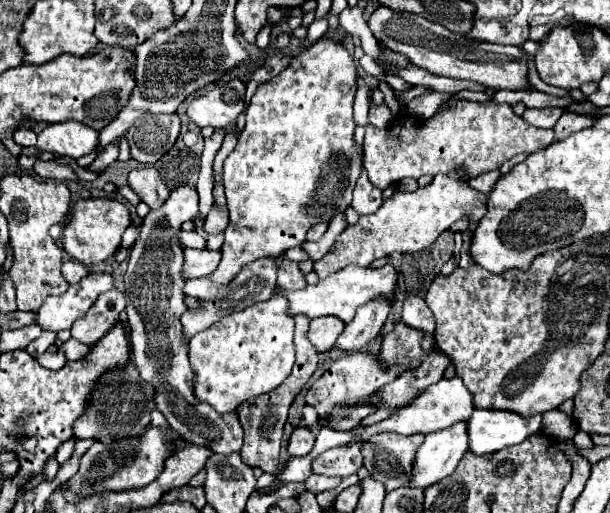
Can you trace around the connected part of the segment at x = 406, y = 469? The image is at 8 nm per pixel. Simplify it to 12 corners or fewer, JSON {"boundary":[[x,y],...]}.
{"boundary":[[380,433],[364,467],[386,487],[406,487],[424,435]]}

